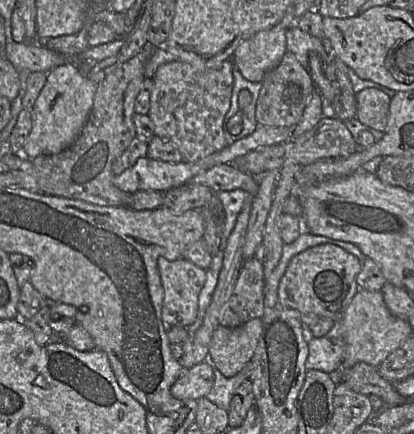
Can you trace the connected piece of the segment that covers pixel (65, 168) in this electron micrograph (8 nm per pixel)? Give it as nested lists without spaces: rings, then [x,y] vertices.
[[[149,41],[142,50],[107,74],[98,83],[88,118],[76,140],[64,151],[32,159],[42,194],[77,199],[97,206],[129,207],[132,194],[113,184],[113,162],[134,138],[134,105],[145,77],[145,65],[155,46]]]

